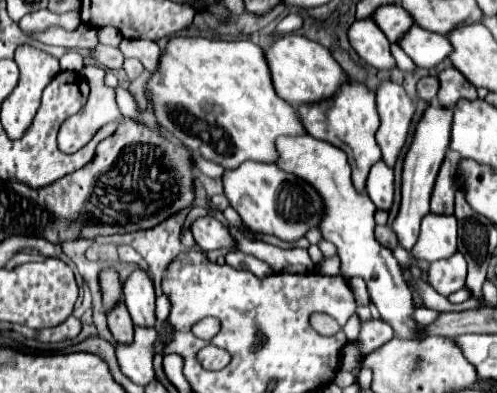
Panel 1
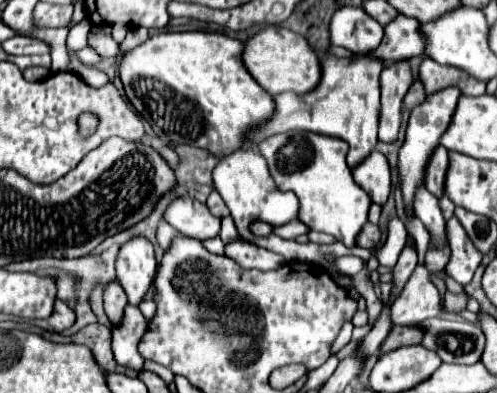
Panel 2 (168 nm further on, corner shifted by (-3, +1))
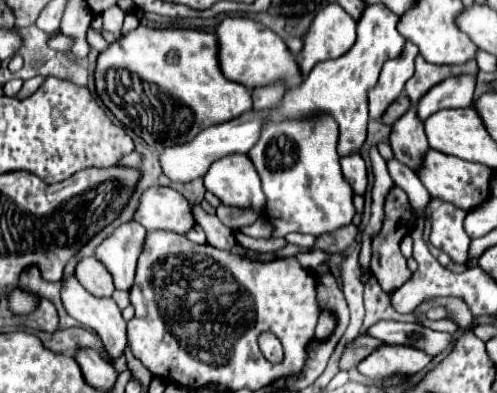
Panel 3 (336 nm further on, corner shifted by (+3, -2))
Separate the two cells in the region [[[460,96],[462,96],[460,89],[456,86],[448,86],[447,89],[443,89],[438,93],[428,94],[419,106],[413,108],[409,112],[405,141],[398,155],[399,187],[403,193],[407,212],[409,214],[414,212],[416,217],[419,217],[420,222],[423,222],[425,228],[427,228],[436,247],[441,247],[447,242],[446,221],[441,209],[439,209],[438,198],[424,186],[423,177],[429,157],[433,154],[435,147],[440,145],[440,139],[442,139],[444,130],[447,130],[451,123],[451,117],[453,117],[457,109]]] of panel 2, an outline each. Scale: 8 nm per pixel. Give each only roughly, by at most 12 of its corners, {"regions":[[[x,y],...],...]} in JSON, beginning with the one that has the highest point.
{"regions":[[[428,94],[409,112],[399,150],[400,191],[412,214],[415,191],[462,96]],[[424,185],[415,191],[413,212],[436,247],[447,242],[438,198]]]}

